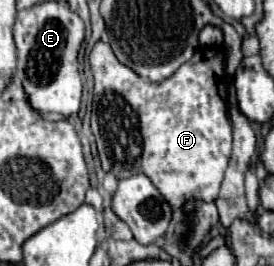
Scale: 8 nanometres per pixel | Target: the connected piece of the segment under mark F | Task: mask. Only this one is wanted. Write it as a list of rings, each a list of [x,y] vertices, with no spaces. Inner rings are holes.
[[[103,41],[93,45],[89,63],[95,77],[91,131],[97,141],[103,169],[115,173],[117,179],[145,173],[173,209],[181,209],[193,199],[215,201],[233,149],[233,127],[229,127],[227,83],[223,73],[223,47],[197,47],[195,55],[163,83],[149,83],[149,79],[141,79],[141,75],[125,67]]]

